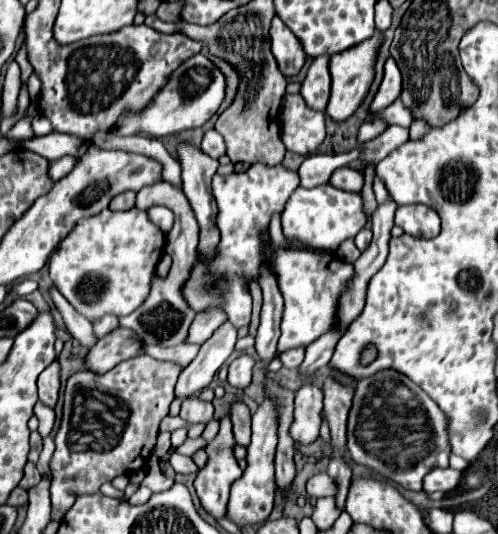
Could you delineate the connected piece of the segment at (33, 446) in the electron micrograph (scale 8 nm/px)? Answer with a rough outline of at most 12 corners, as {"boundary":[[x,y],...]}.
{"boundary":[[38,431],[30,433],[30,459],[36,463],[42,451],[42,437]]}

